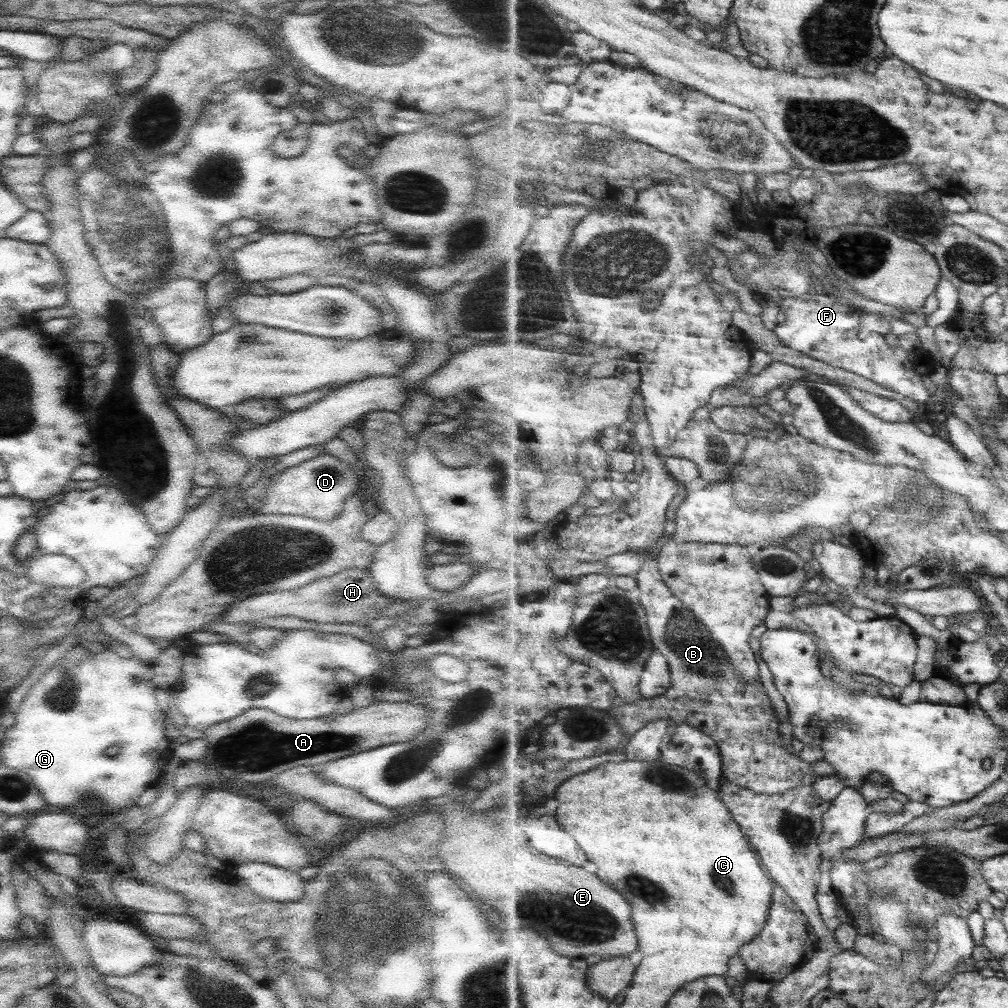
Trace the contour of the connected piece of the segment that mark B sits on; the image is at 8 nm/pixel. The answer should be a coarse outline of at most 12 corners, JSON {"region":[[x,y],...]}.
{"region":[[638,572],[664,696],[610,709],[628,740],[669,720],[712,736],[757,794],[815,783],[782,721],[669,588]]}

